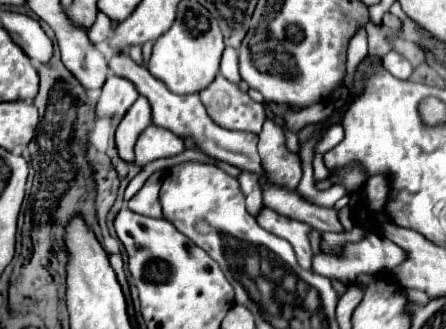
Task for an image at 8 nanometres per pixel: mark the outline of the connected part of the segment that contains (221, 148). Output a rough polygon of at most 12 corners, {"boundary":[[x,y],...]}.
{"boundary":[[127,53],[115,75],[149,99],[155,125],[193,137],[207,155],[261,177],[257,135],[229,131],[199,95],[175,95]]}

